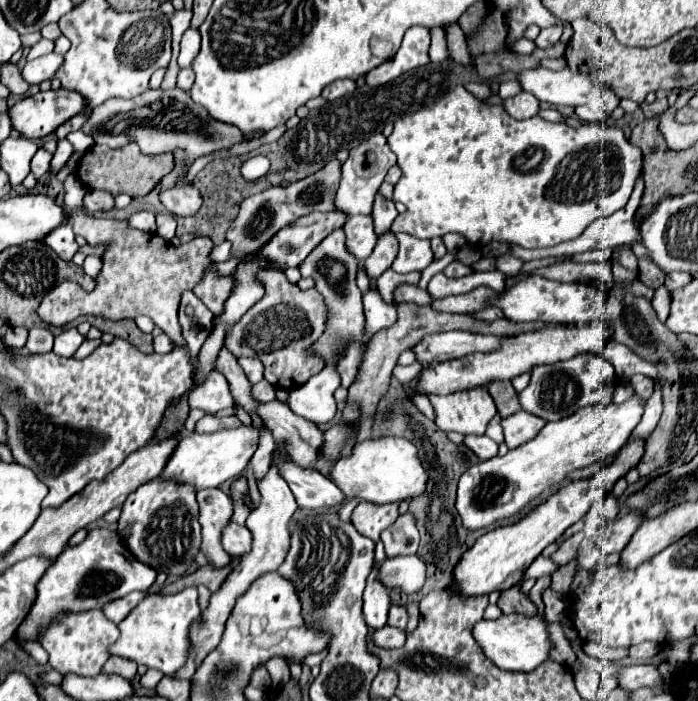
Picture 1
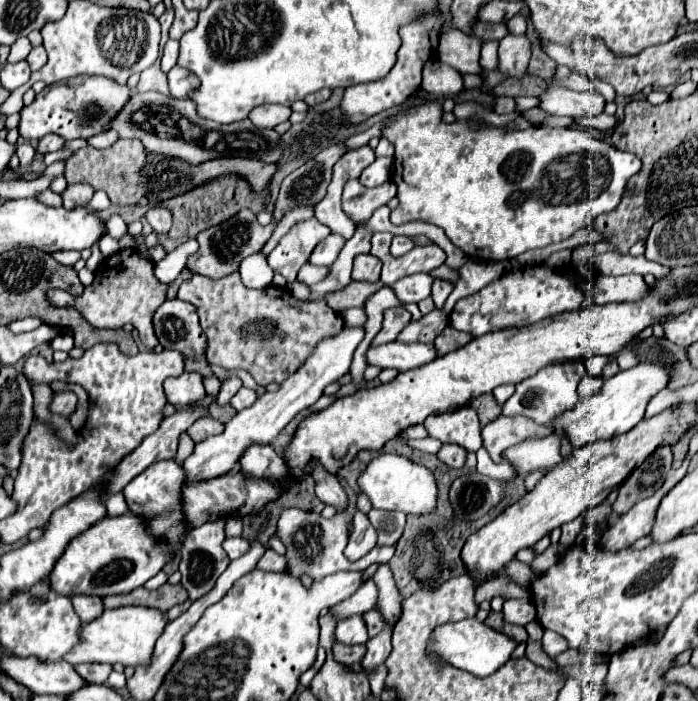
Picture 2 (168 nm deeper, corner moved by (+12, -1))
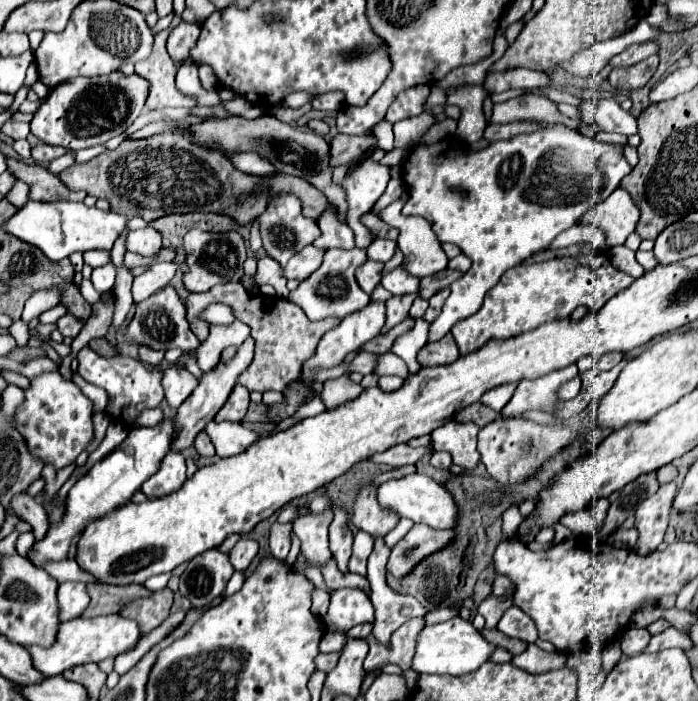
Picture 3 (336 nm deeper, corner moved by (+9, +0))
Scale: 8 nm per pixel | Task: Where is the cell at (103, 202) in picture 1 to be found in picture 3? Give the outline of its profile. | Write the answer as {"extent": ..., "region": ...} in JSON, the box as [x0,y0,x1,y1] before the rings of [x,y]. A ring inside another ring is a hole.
{"extent":[7,159,87,201],"region":[[[7,159],[7,169],[21,181],[29,183],[31,187],[31,201],[57,201],[57,199],[67,199],[67,201],[83,201],[87,197],[85,191],[71,191],[59,177],[51,175],[45,167],[35,165],[35,163],[25,163],[25,161],[15,161]]]}

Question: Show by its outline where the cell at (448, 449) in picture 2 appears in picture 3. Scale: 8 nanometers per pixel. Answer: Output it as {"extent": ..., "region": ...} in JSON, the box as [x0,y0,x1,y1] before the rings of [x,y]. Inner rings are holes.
{"extent":[431,451,453,469],"region":[[[437,451],[431,455],[431,465],[439,467],[439,469],[449,469],[453,465],[453,459],[447,451]]]}

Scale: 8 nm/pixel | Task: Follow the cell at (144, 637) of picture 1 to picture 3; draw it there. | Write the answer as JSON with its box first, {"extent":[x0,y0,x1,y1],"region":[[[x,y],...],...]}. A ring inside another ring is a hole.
{"extent":[29,613,141,675],"region":[[[111,613],[111,615],[101,615],[101,617],[93,617],[93,619],[71,619],[65,621],[59,627],[59,641],[55,641],[55,645],[51,645],[49,649],[39,649],[33,647],[29,649],[31,657],[35,657],[35,667],[41,673],[51,675],[61,675],[65,669],[75,667],[75,665],[83,665],[83,663],[99,663],[107,657],[117,657],[129,649],[133,649],[137,645],[137,641],[141,639],[141,629],[137,625],[137,621],[127,619],[119,613]]]}

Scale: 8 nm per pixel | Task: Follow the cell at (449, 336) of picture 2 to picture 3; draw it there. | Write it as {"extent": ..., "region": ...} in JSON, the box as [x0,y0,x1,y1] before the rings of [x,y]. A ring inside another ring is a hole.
{"extent":[417,333,459,365],"region":[[[447,333],[443,339],[425,345],[417,359],[421,365],[441,365],[441,363],[451,363],[459,357],[459,349],[455,343],[455,337],[451,333]]]}

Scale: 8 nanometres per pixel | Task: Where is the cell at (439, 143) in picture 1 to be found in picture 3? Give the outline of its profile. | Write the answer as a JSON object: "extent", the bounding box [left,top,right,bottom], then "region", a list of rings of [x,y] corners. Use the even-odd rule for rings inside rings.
{"extent":[401,125,631,341],"region":[[[563,125],[515,135],[479,151],[469,151],[455,137],[431,145],[417,145],[409,153],[407,163],[403,161],[401,169],[401,179],[409,189],[409,201],[401,213],[429,219],[439,241],[455,243],[473,261],[473,267],[451,285],[451,295],[445,301],[441,315],[429,327],[429,341],[441,339],[459,319],[473,315],[483,303],[485,293],[499,281],[505,269],[515,267],[535,251],[547,247],[559,233],[577,225],[583,213],[597,203],[603,203],[629,173],[631,165],[623,157],[621,145],[595,141]]]}

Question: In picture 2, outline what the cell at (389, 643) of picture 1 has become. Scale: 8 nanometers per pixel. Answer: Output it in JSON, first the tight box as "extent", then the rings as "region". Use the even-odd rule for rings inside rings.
{"extent":[332,644,366,666],"region":[[[334,644],[332,646],[332,654],[336,658],[336,662],[350,666],[354,662],[362,662],[364,654],[366,654],[366,646],[346,646],[346,644]]]}

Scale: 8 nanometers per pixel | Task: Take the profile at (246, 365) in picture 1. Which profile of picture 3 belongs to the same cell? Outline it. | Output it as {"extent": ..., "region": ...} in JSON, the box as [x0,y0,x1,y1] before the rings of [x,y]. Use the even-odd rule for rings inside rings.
{"extent":[215,385,249,423],"region":[[[235,385],[235,389],[231,391],[231,397],[227,399],[227,403],[221,407],[221,411],[215,415],[215,421],[235,421],[239,423],[243,419],[243,415],[247,413],[247,405],[249,405],[249,391],[243,385]]]}

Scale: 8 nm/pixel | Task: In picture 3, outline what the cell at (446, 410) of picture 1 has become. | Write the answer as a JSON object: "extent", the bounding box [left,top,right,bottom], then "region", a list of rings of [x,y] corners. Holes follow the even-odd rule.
{"extent":[431,419,479,471],"region":[[[451,419],[439,429],[435,429],[431,437],[435,451],[449,451],[455,465],[461,465],[465,471],[471,471],[479,463],[477,433],[479,427],[475,423],[459,423]]]}

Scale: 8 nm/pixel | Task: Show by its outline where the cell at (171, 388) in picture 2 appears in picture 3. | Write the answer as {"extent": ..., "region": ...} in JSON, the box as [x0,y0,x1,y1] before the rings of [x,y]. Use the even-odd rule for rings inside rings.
{"extent":[163,365,199,407],"region":[[[171,365],[163,369],[163,389],[165,399],[171,407],[179,407],[199,385],[199,379],[191,375],[187,369],[179,369],[179,365]]]}

